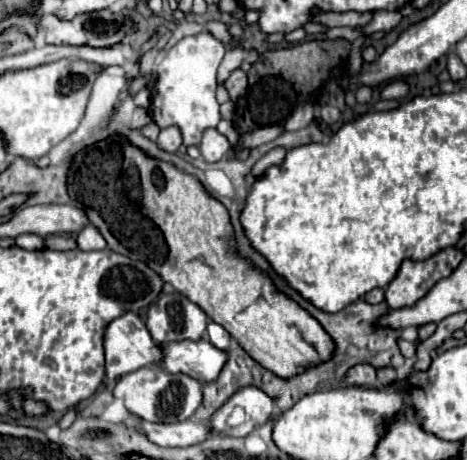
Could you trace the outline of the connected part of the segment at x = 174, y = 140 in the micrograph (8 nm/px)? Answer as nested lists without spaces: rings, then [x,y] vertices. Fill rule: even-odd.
[[[167,127],[159,133],[157,143],[167,149],[167,151],[177,151],[183,143],[181,143],[181,131],[177,131],[177,127]]]

